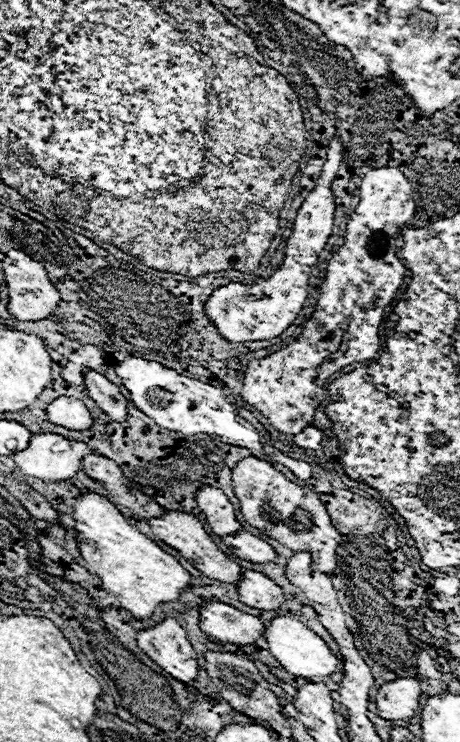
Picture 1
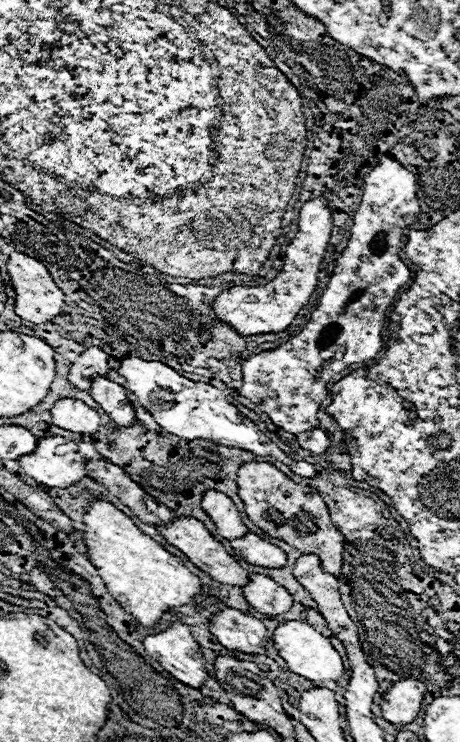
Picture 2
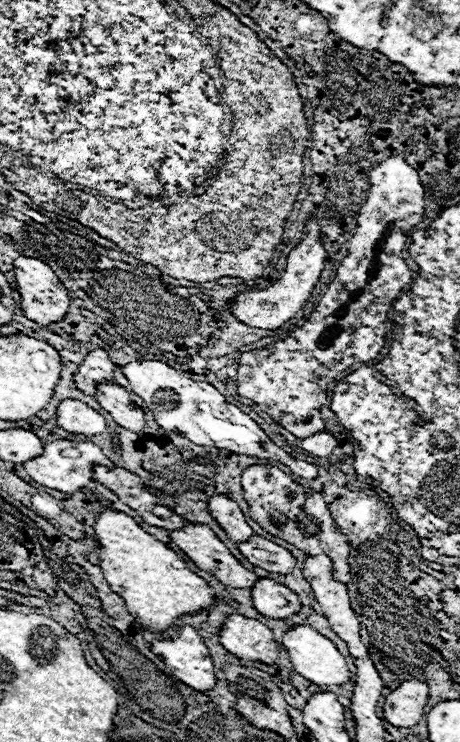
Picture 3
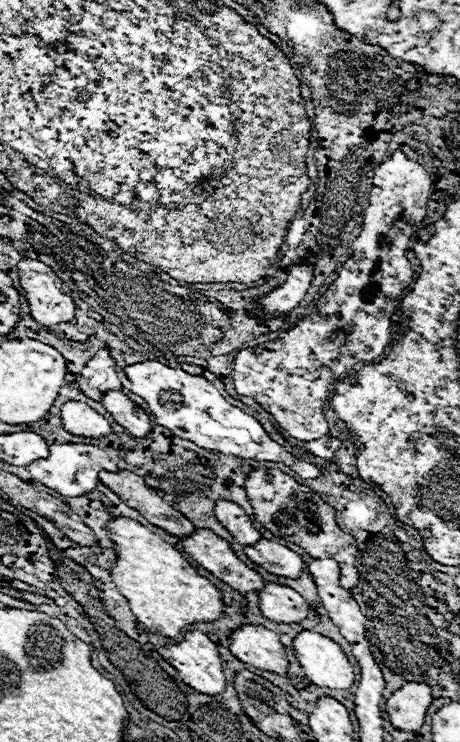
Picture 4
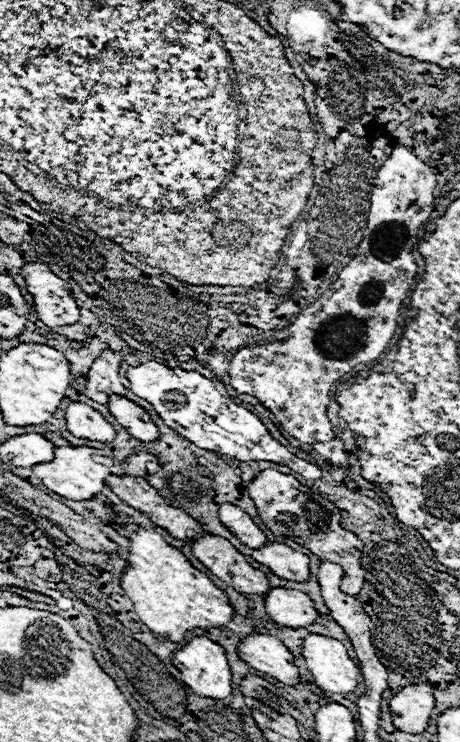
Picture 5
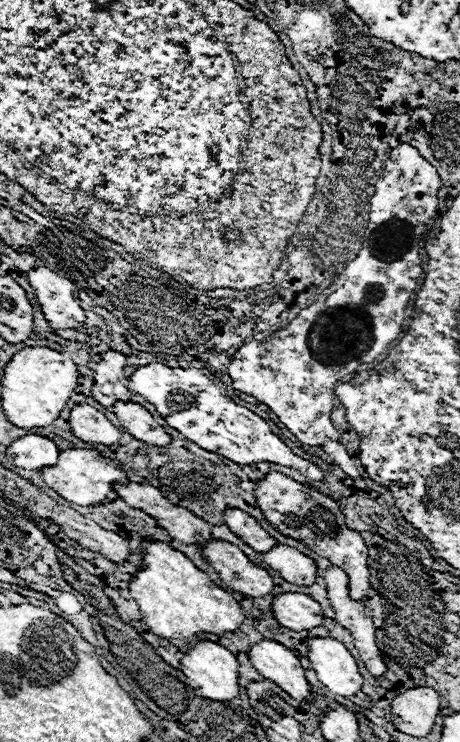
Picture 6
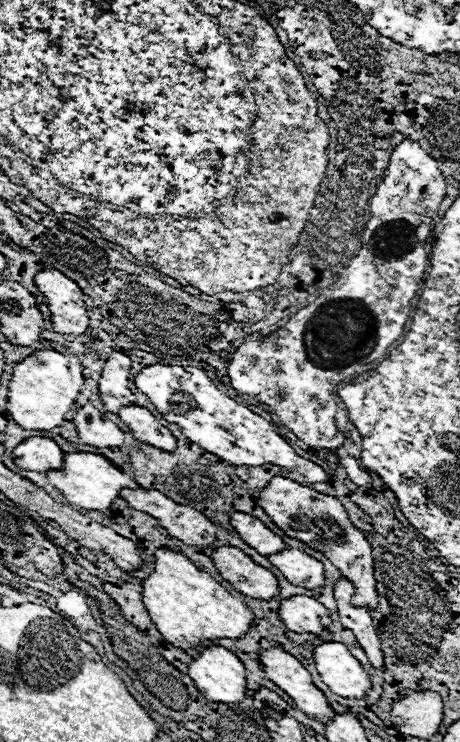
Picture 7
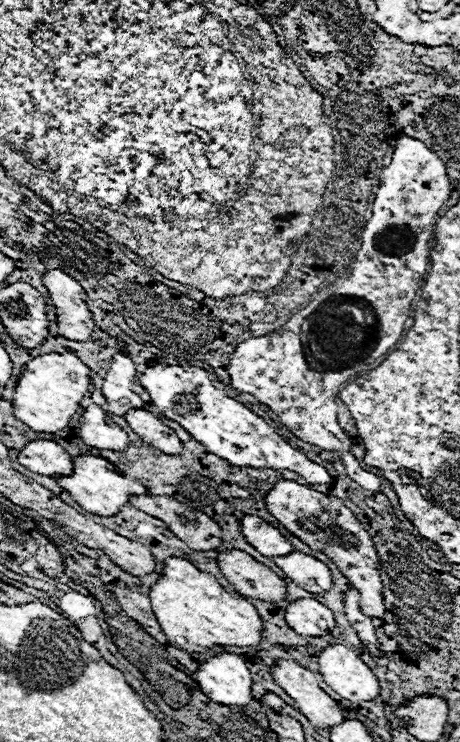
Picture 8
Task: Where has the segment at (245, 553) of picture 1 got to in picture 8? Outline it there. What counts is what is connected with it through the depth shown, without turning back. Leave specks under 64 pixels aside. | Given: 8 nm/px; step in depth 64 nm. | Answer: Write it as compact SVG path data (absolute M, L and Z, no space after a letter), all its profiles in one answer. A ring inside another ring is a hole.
M292 552L288 556L278 556L272 558L280 570L292 578L296 584L300 584L300 588L316 594L316 592L328 592L334 584L332 580L332 572L326 564L322 564L320 560L302 554L302 552Z

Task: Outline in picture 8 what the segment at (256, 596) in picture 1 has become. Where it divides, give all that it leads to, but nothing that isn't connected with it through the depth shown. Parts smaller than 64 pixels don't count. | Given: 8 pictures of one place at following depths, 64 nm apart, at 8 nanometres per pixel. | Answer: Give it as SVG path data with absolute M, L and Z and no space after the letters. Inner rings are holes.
M300 598L286 608L288 626L302 636L328 636L336 626L334 612L314 598Z

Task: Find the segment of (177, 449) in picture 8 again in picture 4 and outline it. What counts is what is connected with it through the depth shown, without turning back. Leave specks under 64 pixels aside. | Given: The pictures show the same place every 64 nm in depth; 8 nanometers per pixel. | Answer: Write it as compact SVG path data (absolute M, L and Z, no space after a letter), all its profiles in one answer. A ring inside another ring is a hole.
M106 392L102 398L104 408L112 414L112 418L126 428L128 434L132 436L148 436L148 432L152 432L150 426L150 416L136 406L126 394L122 392Z

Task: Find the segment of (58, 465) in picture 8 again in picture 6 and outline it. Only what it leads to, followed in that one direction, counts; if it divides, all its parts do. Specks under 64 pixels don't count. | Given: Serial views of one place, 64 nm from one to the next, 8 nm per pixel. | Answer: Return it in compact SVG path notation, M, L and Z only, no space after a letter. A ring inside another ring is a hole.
M28 434L14 440L6 450L8 462L24 470L40 470L44 466L52 466L56 464L58 454L60 450L50 438L36 434Z

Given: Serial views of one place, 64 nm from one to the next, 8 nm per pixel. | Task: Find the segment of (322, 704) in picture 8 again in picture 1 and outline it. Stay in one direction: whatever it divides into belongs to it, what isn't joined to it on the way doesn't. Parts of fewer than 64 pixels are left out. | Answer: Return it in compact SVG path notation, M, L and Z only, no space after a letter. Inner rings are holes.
M202 602L200 628L218 642L236 646L256 646L256 640L264 632L264 624L256 616L224 602Z

